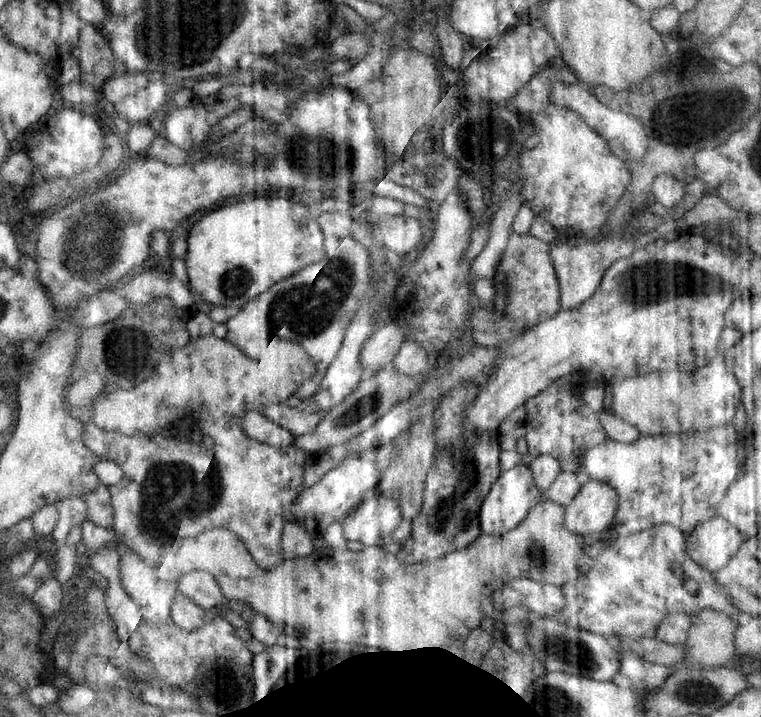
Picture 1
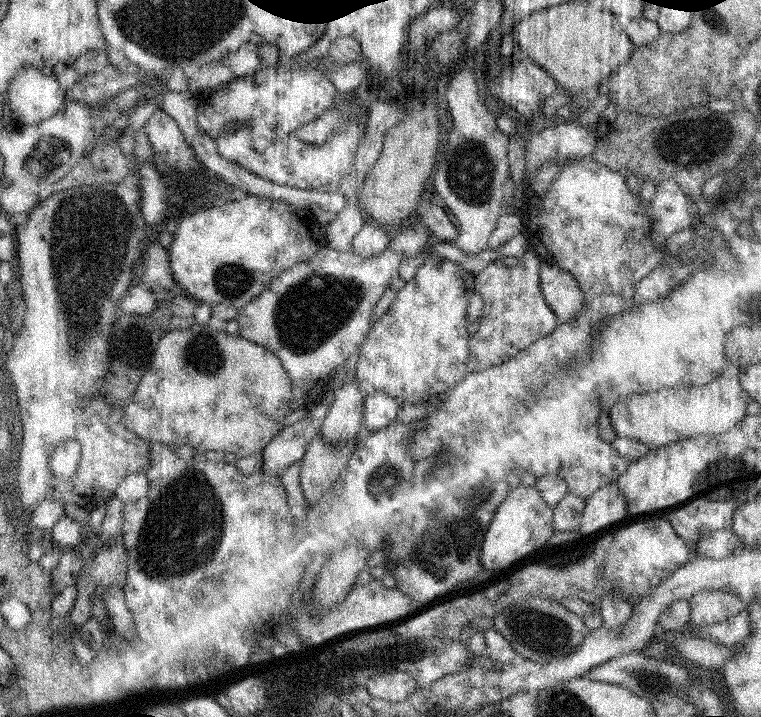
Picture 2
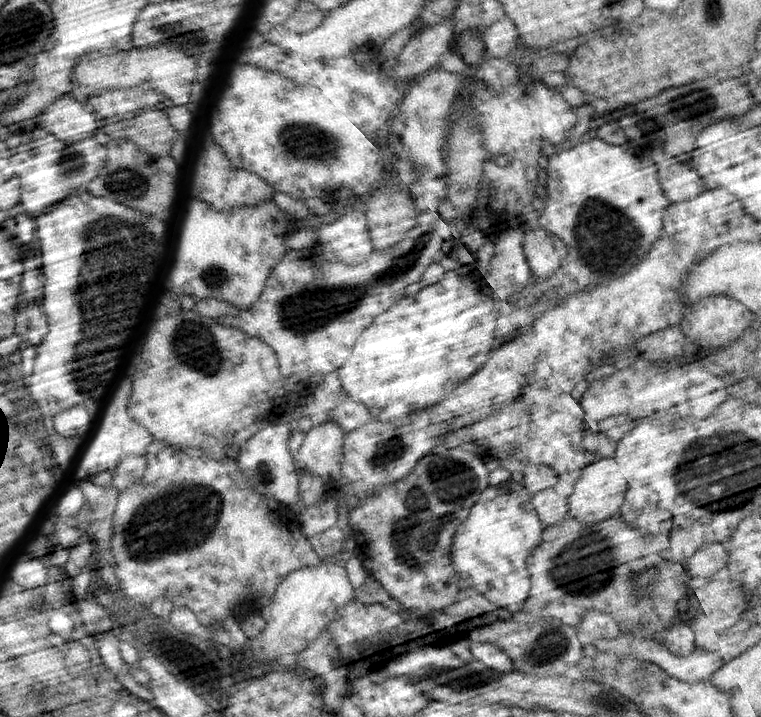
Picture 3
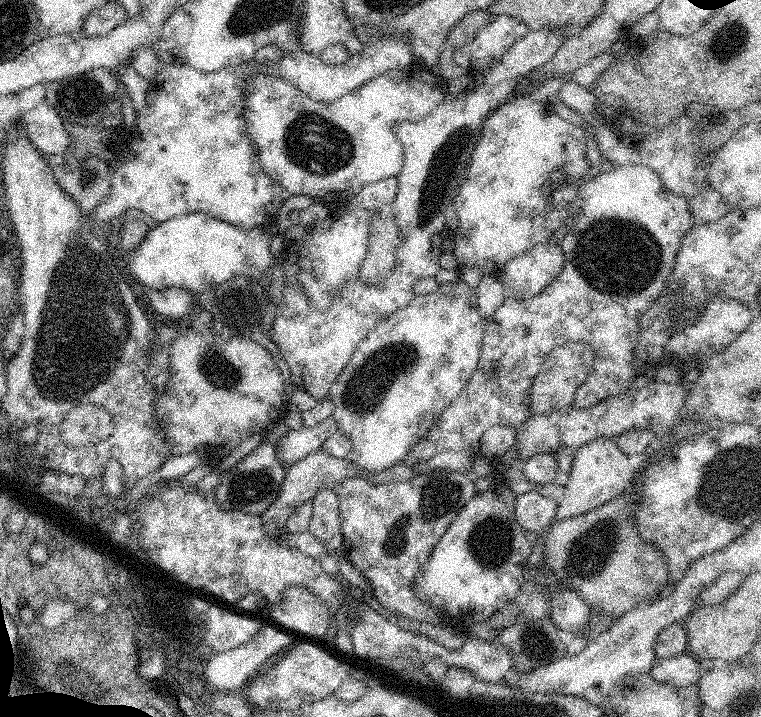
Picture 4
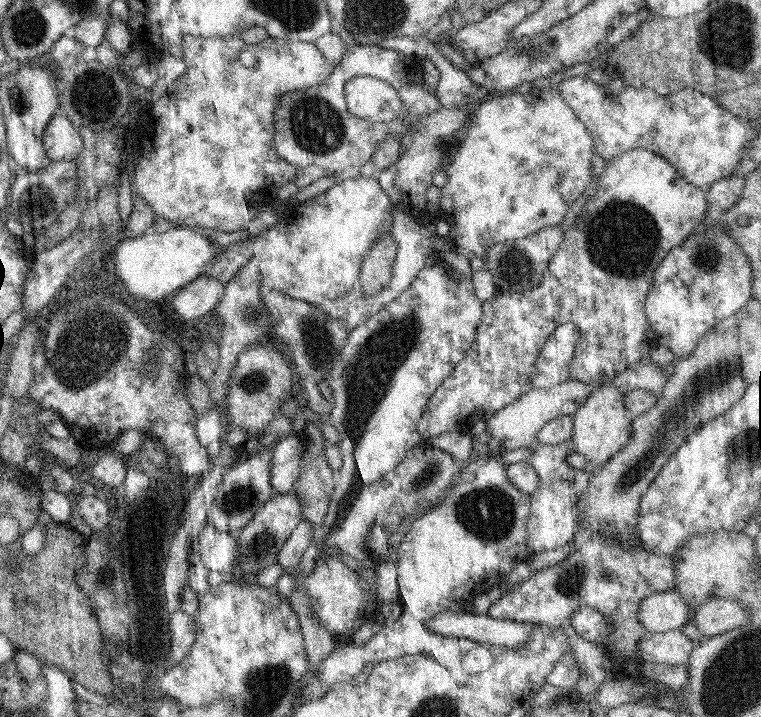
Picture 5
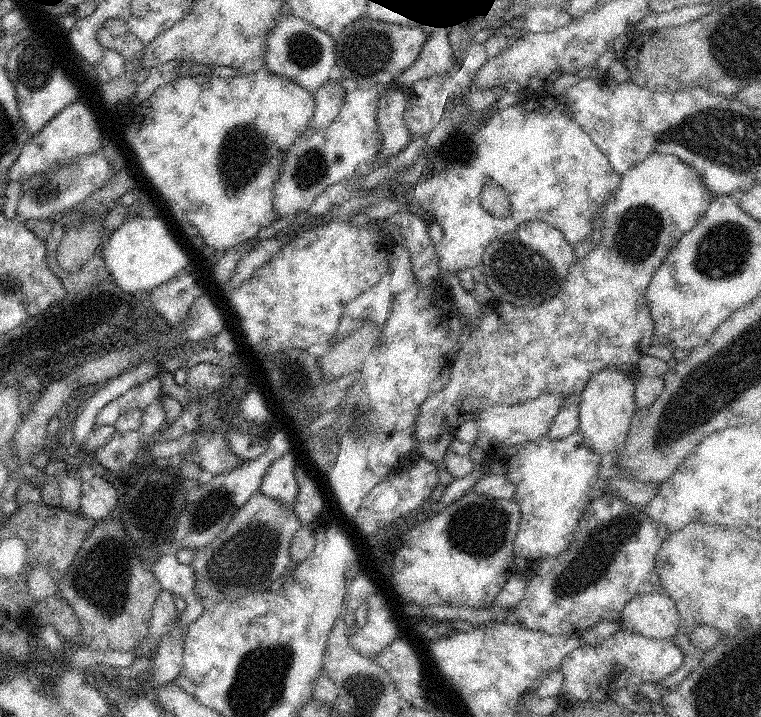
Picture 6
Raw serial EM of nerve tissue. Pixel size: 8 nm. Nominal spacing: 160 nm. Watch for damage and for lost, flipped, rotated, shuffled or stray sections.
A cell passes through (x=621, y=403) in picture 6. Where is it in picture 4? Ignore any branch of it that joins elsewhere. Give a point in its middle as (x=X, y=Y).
(x=598, y=474)

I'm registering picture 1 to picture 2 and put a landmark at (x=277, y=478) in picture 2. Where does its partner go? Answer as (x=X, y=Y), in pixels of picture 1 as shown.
(x=290, y=448)

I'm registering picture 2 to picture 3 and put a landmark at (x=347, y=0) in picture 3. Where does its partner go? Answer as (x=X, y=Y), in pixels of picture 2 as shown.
(x=373, y=33)

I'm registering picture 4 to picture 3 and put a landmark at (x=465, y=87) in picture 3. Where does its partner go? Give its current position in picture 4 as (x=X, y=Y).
(x=482, y=107)

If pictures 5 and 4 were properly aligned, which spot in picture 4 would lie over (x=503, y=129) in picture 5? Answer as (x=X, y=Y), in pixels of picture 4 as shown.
(x=507, y=148)

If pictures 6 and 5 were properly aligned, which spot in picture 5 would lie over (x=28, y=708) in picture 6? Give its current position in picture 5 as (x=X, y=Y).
(x=31, y=713)

